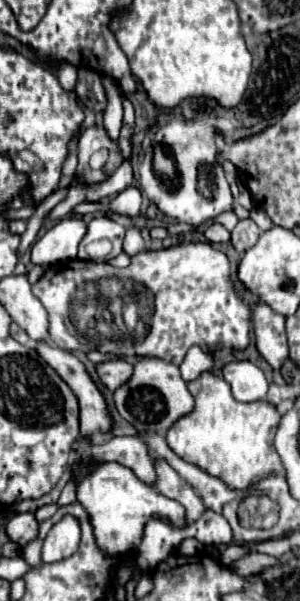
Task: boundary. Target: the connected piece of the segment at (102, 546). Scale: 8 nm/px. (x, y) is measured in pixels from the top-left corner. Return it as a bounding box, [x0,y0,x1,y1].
[78,463,186,557]

